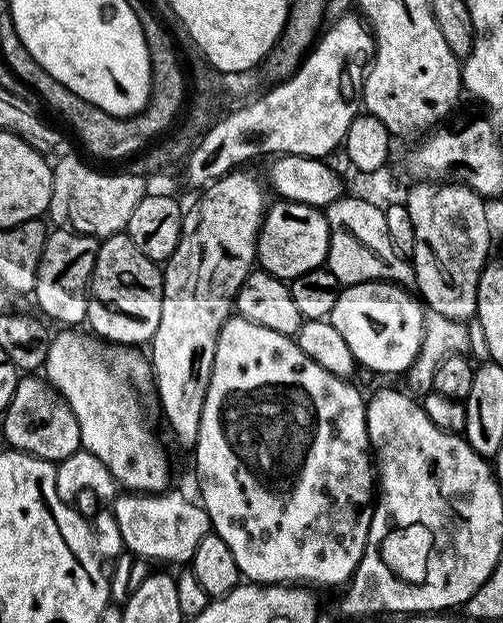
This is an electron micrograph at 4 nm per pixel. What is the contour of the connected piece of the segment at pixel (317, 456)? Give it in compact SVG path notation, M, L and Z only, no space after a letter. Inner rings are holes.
M244 324L241 325L241 330L236 330L232 335L227 335L226 350L228 346L228 394L216 394L216 392L209 392L204 401L202 408L202 420L198 428L198 436L196 437L196 445L194 453L196 453L196 470L200 473L200 496L199 501L202 503L204 510L208 513L211 522L211 529L222 540L226 540L226 544L230 548L230 552L234 552L234 560L238 564L241 575L249 583L252 584L308 584L304 582L317 582L320 586L336 586L347 583L355 574L358 564L364 555L366 548L366 540L370 532L370 520L372 519L372 512L374 509L374 454L373 448L368 443L368 429L366 428L366 398L365 395L360 395L360 390L355 386L355 381L345 380L328 374L326 368L322 368L322 364L314 364L314 360L310 360L310 356L306 356L306 352L302 352L302 348L298 348L298 344L291 337L288 338L284 334L279 334L279 329L273 328L268 324Z

